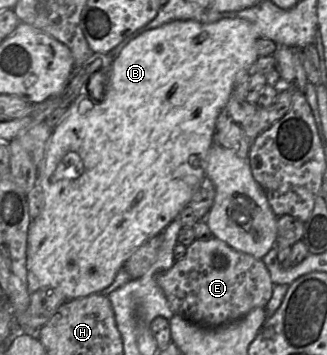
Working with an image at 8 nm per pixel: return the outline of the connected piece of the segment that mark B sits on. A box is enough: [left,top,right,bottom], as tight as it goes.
[26,17,258,300]

